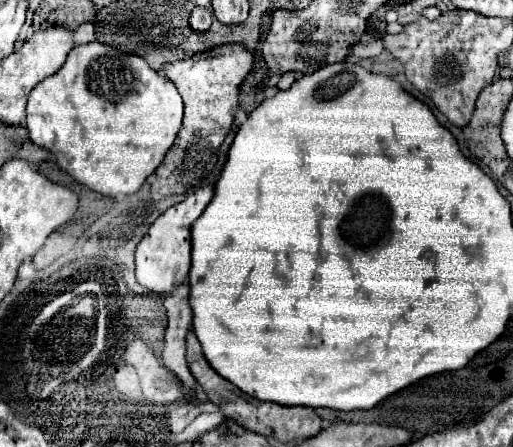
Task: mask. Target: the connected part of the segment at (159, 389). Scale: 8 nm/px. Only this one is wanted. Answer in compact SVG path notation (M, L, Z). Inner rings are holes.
M136 339L126 349L126 363L134 365L140 375L144 397L150 403L178 403L186 401L184 385L172 371L158 361L158 357L150 351L150 347Z

